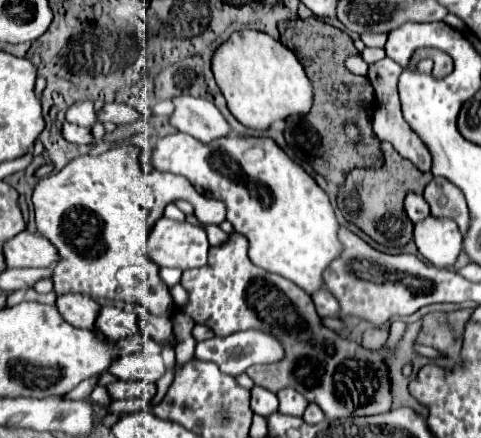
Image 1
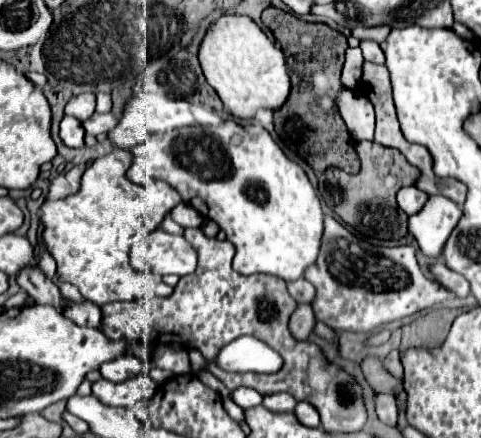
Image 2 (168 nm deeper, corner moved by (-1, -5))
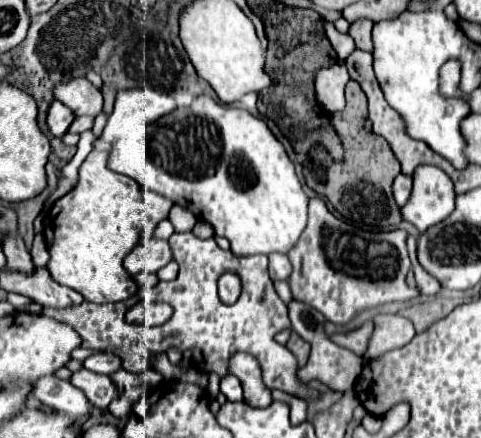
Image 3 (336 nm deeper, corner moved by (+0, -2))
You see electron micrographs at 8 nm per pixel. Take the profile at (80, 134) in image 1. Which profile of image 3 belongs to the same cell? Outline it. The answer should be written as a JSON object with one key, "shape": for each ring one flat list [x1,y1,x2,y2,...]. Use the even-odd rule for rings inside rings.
{"shape":[[54,101,50,111,48,111,48,127,52,131,54,137,62,139,68,133,68,127,72,125,72,111,68,111,68,107,60,105,60,101]]}

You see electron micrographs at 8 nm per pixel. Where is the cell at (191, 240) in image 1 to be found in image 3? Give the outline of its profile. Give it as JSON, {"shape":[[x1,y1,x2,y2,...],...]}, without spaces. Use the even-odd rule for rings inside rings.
{"shape":[[146,239,140,245,136,245,124,259,124,269,130,275,138,273,156,273,164,265,172,261,172,249,166,239]]}

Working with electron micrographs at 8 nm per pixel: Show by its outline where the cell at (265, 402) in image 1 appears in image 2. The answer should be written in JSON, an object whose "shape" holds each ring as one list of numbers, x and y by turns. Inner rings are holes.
{"shape":[[241,386,241,388,237,388,237,390,231,392,231,400,233,400,237,406,241,406,241,408,253,408,253,406,261,404,263,396,257,394,257,390,253,390,253,388]]}

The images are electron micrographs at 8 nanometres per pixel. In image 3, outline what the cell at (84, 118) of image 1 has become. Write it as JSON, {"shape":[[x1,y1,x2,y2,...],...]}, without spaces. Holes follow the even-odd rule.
{"shape":[[70,79,68,83,60,83,56,87,54,95,60,103,64,103,68,109,72,109,74,115,92,115,92,117,96,117,102,111,102,93,88,79]]}

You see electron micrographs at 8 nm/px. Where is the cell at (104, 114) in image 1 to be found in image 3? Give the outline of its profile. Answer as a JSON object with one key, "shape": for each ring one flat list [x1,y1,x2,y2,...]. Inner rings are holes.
{"shape":[[76,117,74,123,70,125,70,133,84,133,84,131,90,131,94,125,94,119,88,119,88,117]]}

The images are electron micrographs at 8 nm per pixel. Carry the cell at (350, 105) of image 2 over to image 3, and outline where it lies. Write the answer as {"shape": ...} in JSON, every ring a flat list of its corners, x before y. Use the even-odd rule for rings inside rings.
{"shape":[[334,63,328,69,320,69,316,73,316,99,318,103,334,113,334,111,342,111,346,107,344,101,344,85,350,81,348,69,344,67,344,63]]}

